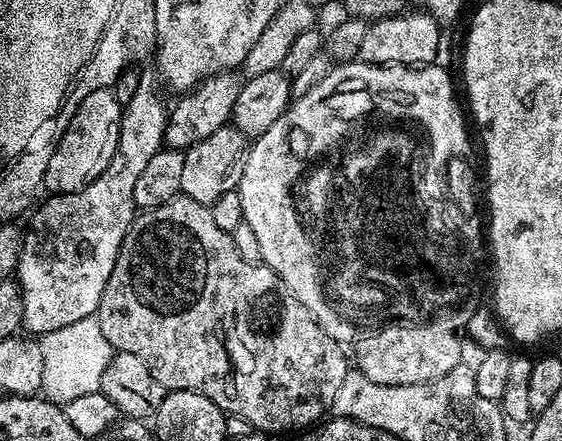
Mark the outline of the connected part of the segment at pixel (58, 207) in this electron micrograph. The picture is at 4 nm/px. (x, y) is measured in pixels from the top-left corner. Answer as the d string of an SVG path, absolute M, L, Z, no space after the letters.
M140 74L133 99L122 108L116 152L105 171L79 192L52 194L30 212L31 224L23 231L17 282L23 294L22 330L32 336L65 329L65 325L73 325L73 321L99 310L105 281L113 273L121 241L137 214L133 201L137 177L141 177L153 153L164 146L169 107L163 104L160 84L152 75Z

